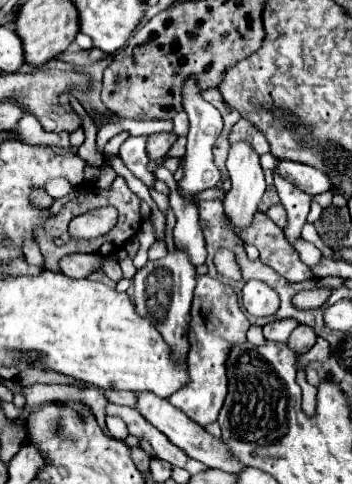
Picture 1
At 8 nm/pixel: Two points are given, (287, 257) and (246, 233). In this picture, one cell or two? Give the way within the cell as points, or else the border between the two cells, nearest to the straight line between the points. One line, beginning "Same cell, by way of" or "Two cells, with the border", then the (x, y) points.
Same cell, by way of (266, 239), (260, 232)

